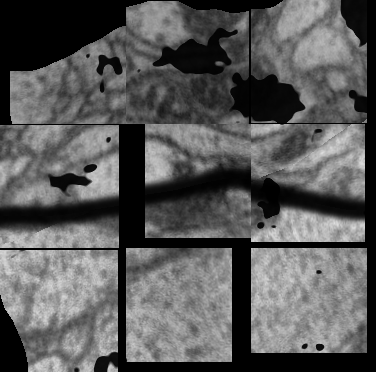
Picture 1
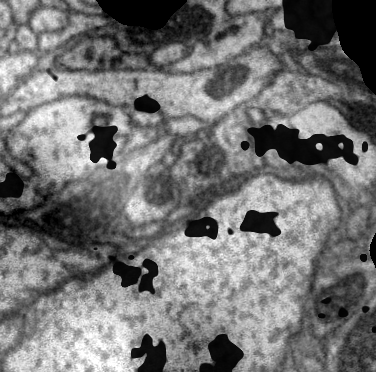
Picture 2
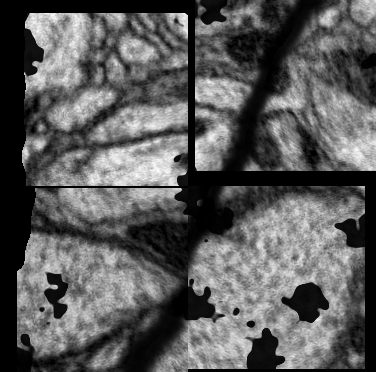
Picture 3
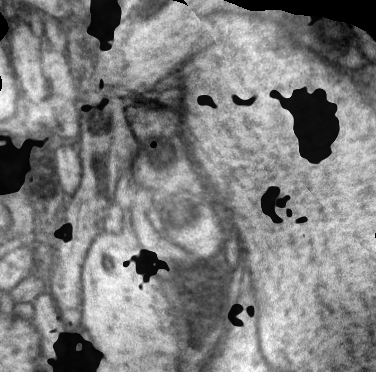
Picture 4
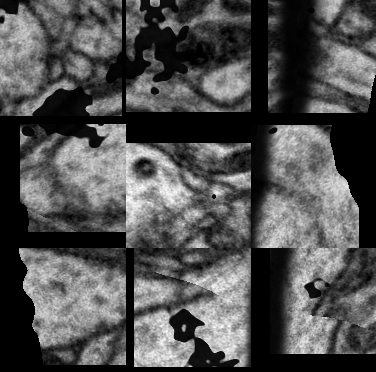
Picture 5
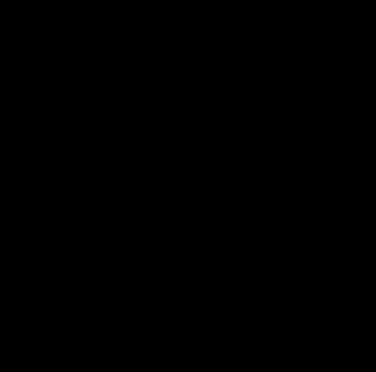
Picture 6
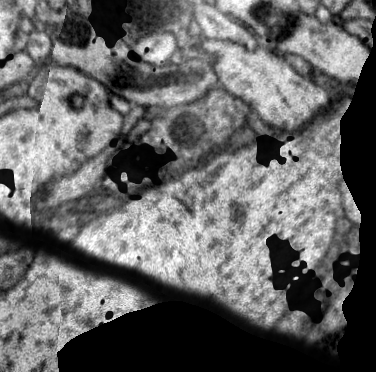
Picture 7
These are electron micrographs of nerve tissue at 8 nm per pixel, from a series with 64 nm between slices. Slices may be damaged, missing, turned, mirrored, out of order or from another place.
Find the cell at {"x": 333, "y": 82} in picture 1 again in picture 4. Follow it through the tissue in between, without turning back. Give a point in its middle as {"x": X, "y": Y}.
{"x": 56, "y": 35}

